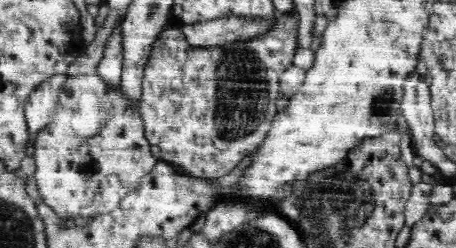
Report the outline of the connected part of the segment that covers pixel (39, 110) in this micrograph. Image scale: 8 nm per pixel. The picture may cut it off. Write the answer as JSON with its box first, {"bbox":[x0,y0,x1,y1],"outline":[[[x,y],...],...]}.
{"bbox":[23,76,67,139],"outline":[[[66,76],[52,77],[50,81],[46,81],[32,92],[26,104],[23,105],[31,139],[38,136],[38,132],[51,123],[59,93],[62,91],[67,79]]]}

